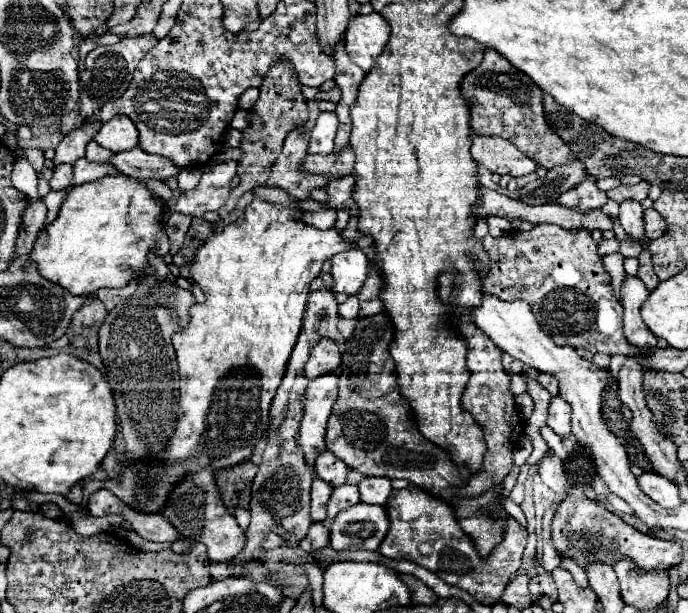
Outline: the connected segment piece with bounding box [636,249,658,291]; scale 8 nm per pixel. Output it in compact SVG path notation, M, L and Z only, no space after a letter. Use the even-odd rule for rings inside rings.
M644 249L644 251L640 253L638 261L640 261L640 267L638 267L636 277L640 277L640 279L644 281L646 289L650 289L650 291L652 291L652 289L656 289L656 285L658 285L658 277L656 277L654 267L652 267L652 257L650 257L650 251L648 251L648 249Z

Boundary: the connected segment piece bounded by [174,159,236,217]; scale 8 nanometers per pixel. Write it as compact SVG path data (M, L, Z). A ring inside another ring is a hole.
M212 161L206 165L202 179L196 189L188 193L180 193L174 205L174 211L202 217L206 211L220 209L230 193L230 181L236 175L236 161Z

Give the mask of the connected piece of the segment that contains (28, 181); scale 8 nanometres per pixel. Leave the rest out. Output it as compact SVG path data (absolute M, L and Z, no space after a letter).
M18 157L16 163L14 163L14 171L12 171L12 185L14 185L18 191L26 193L26 197L28 197L30 201L34 201L34 199L38 199L36 181L38 181L36 171L34 171L32 167L28 167L28 161L24 161L22 157Z

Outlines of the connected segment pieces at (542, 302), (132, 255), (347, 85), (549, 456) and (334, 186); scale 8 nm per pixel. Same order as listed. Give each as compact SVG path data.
M536 225L532 231L516 231L504 237L484 237L484 249L490 253L490 271L484 277L482 291L494 295L502 301L524 299L536 313L536 321L540 327L558 343L558 345L572 345L584 347L592 353L606 353L606 355L626 355L632 357L636 349L628 345L622 333L622 305L614 297L610 277L602 265L602 257L596 251L596 241L592 239L590 231L580 229L578 233L570 233L558 225Z
M118 173L72 187L56 221L38 235L30 259L36 261L44 279L68 289L72 295L92 295L100 287L124 287L138 277L154 273L148 263L148 251L164 257L168 249L164 201L144 181Z
M344 43L336 45L336 55L334 55L334 63L336 63L336 85L342 91L342 99L336 107L336 115L338 115L338 135L336 135L336 145L334 151L340 153L346 145L348 145L348 135L350 135L350 105L356 101L358 95L358 85L364 79L364 73L346 57L344 51Z
M546 453L540 461L538 461L538 471L542 481L556 493L560 495L568 495L572 491L572 481L568 479L568 473L564 471L564 463L554 455L554 453Z
M340 177L340 179L332 179L324 189L328 193L328 201L326 205L330 205L330 209L334 211L348 211L352 217L358 215L358 205L352 199L352 187L354 187L354 177Z

